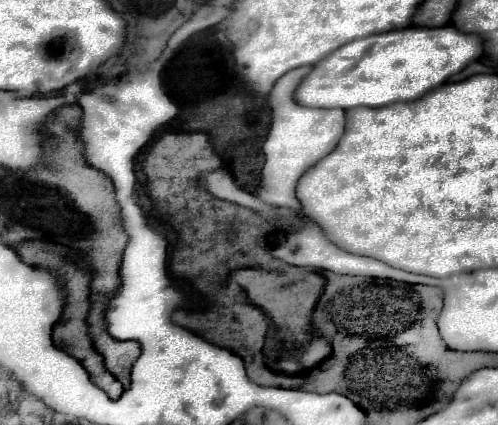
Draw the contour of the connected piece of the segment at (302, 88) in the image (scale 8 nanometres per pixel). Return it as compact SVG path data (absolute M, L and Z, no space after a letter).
M452 25L444 27L406 27L396 29L390 33L376 33L372 37L362 37L358 41L350 41L342 45L342 49L336 49L326 59L318 61L314 69L300 81L296 87L296 101L300 105L310 107L384 107L390 103L402 103L412 101L434 89L436 85L442 85L450 75L462 71L468 63L476 61L482 55L482 39L470 33L462 33Z

